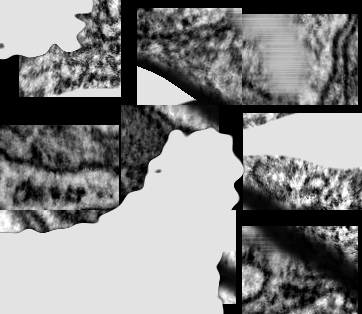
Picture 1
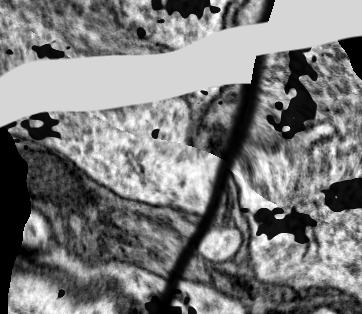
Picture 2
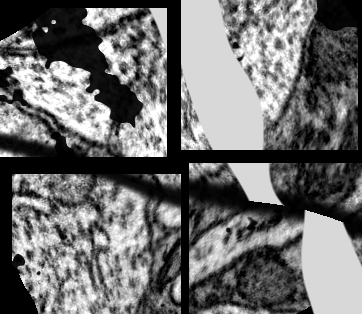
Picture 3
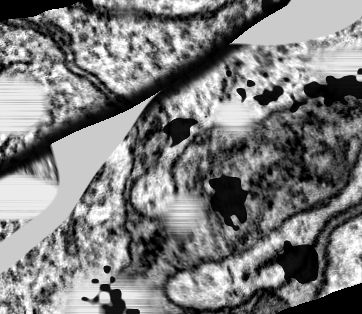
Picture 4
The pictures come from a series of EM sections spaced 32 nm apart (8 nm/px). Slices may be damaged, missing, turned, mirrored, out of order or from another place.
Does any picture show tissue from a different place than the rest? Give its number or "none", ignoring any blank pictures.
none

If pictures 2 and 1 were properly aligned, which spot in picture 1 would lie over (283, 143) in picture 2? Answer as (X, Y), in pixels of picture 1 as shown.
(288, 194)

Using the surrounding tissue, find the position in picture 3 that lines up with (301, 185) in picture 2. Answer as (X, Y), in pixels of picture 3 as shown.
(56, 236)

